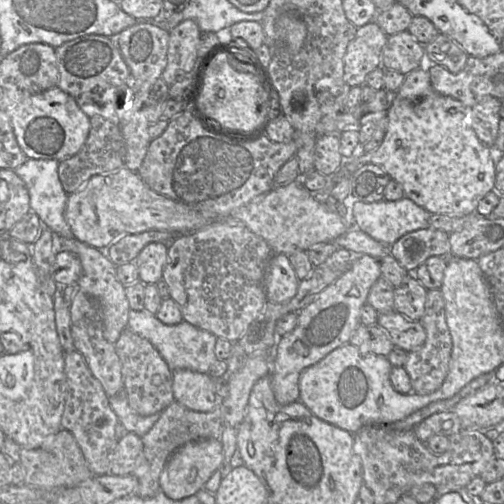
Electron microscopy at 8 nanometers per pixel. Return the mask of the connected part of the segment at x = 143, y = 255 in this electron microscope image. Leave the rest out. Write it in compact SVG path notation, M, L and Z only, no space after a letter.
M152 242L138 254L134 263L143 284L156 284L162 280L163 270L168 259L168 244Z

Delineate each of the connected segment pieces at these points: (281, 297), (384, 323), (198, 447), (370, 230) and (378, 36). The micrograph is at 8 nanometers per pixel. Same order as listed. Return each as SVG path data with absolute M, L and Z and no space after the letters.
M273 253L266 268L265 291L273 303L289 301L295 296L299 280L287 255Z
M396 311L379 313L377 324L387 331L395 347L402 348L407 352L420 348L426 340L425 329L419 321L410 320Z
M219 439L188 442L169 458L159 478L161 491L172 500L182 500L204 488L212 474L223 466L223 447Z
M404 197L397 201L356 201L353 215L357 229L385 245L393 245L405 234L429 228L432 214Z
M371 21L357 28L344 56L344 81L350 86L362 86L367 75L381 67L382 50L388 36Z

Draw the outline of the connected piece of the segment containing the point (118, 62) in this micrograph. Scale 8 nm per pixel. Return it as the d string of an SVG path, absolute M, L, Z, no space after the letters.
M84 35L55 48L59 81L57 87L69 94L89 117L99 115L119 125L118 102L128 106L134 97L135 80L114 39Z

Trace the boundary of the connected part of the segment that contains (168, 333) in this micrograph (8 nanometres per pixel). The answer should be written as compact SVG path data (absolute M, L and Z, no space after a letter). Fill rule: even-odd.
M130 310L127 328L150 341L172 371L188 369L199 373L208 373L217 360L214 352L217 337L184 320L176 325L167 325L147 310Z

